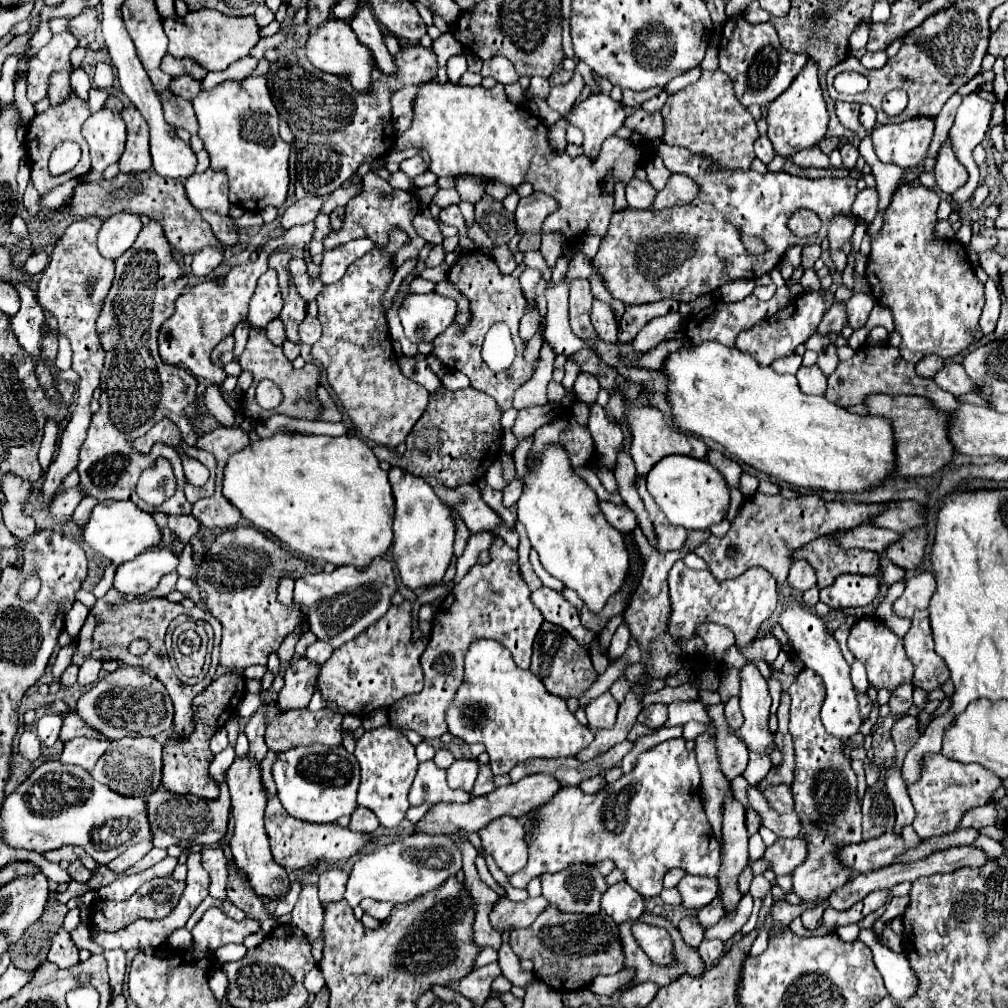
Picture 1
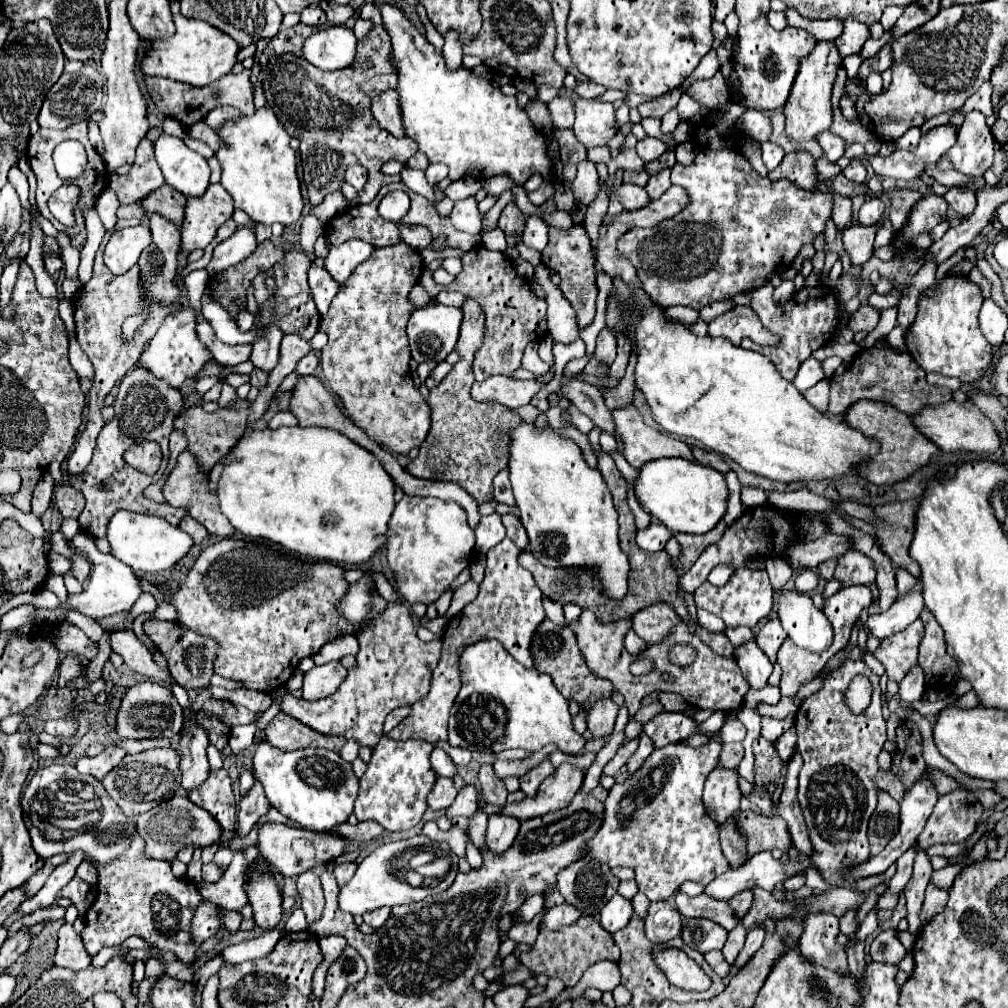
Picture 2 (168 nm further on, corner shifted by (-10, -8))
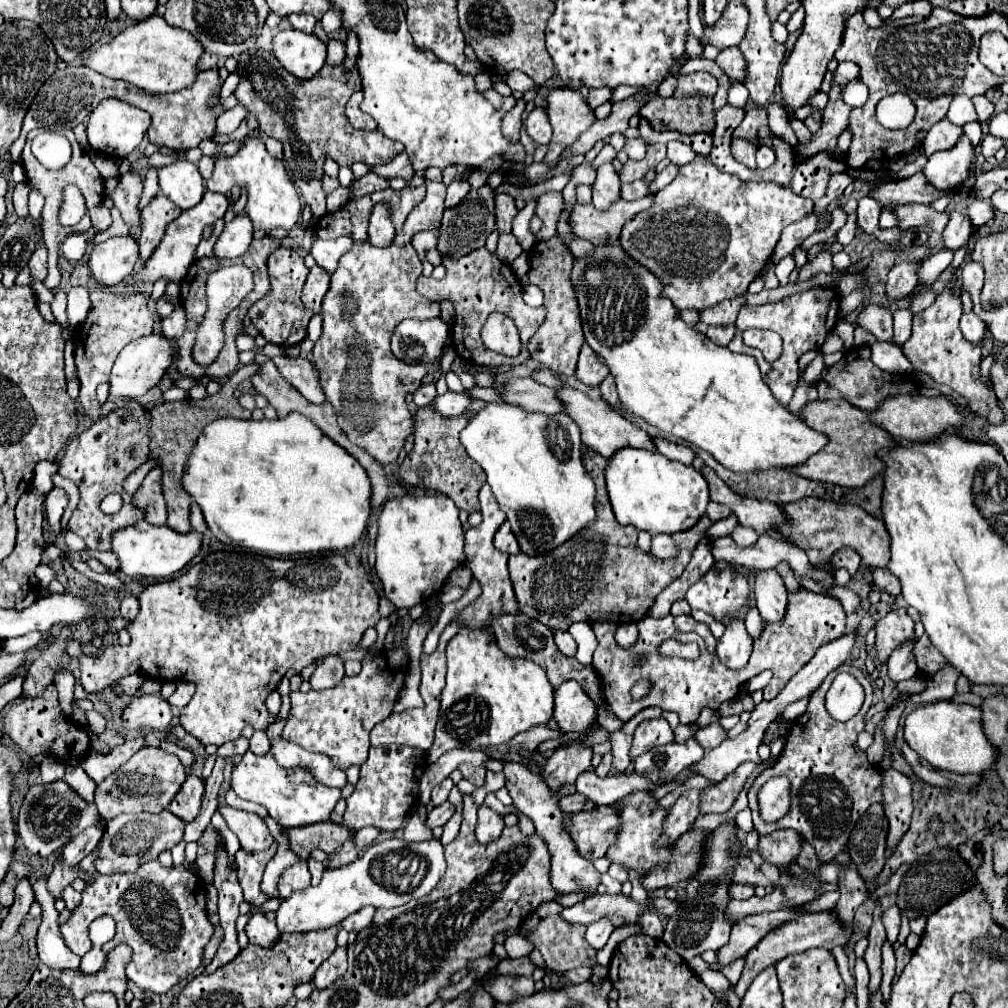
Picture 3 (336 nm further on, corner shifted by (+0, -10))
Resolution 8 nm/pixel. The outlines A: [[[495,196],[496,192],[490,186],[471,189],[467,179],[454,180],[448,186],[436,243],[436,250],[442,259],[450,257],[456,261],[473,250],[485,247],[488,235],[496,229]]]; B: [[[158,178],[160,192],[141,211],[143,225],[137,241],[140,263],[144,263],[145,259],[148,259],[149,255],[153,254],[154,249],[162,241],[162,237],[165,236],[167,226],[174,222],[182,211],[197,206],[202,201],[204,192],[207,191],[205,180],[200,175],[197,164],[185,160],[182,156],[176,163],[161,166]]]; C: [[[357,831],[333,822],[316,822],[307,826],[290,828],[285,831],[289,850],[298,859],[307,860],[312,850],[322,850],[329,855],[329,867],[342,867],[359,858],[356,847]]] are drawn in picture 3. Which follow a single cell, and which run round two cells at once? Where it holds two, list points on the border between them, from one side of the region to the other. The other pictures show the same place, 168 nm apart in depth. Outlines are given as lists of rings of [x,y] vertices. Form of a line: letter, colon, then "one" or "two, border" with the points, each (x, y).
A: two, border (470, 188), (456, 205), (445, 209)
B: two, border (160, 191), (172, 200), (183, 210)
C: two, border (349, 829), (347, 838), (329, 856)

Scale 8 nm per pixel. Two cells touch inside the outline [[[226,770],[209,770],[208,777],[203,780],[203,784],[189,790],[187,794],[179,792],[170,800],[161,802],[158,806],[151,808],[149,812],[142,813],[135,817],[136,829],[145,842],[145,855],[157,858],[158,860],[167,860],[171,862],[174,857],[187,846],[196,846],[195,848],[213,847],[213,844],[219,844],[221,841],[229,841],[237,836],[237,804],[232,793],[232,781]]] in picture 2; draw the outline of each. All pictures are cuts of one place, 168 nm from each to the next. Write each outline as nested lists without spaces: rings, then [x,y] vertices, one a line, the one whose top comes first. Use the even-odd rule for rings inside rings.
[[[209,770],[203,784],[187,792],[189,800],[204,808],[222,825],[222,842],[237,836],[237,804],[232,793],[232,781],[226,770]]]
[[[179,792],[170,800],[161,802],[158,806],[151,808],[149,812],[135,817],[136,829],[145,842],[145,855],[167,860],[171,862],[174,857],[187,846],[195,848],[213,847],[222,839],[222,825],[208,811],[192,803],[184,792]]]

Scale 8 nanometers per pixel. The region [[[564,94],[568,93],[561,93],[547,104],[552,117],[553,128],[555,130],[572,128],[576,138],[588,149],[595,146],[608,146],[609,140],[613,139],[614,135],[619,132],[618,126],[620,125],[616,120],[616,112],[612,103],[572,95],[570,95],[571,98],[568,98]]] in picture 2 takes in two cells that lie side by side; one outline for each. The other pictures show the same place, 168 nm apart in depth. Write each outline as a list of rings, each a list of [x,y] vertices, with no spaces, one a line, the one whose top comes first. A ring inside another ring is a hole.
[[[561,93],[547,104],[555,130],[572,128],[575,121],[574,96],[570,95],[571,98],[568,98],[564,94],[568,93]]]
[[[574,96],[575,99],[575,121],[572,125],[574,135],[585,148],[595,146],[608,146],[609,140],[614,138],[619,130],[620,123],[616,120],[616,112],[612,103],[600,102],[596,99],[584,99]]]

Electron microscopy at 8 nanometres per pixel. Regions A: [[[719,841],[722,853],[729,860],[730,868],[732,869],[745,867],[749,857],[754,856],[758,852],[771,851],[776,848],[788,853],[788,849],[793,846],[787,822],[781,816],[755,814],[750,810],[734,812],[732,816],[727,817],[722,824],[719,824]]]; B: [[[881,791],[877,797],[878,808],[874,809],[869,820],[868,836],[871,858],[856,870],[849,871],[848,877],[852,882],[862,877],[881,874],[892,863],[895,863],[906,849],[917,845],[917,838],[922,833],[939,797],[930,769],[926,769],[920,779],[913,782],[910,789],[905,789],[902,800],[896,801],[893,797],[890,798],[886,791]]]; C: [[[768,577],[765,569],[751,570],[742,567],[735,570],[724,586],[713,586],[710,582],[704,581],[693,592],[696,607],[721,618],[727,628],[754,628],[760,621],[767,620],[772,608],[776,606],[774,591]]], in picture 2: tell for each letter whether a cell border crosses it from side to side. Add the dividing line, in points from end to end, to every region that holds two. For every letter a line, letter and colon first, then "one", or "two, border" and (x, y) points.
A: two, border (732, 815), (736, 818), (737, 825), (748, 842), (749, 856)
B: two, border (899, 801), (897, 832), (876, 855), (871, 856)
C: one

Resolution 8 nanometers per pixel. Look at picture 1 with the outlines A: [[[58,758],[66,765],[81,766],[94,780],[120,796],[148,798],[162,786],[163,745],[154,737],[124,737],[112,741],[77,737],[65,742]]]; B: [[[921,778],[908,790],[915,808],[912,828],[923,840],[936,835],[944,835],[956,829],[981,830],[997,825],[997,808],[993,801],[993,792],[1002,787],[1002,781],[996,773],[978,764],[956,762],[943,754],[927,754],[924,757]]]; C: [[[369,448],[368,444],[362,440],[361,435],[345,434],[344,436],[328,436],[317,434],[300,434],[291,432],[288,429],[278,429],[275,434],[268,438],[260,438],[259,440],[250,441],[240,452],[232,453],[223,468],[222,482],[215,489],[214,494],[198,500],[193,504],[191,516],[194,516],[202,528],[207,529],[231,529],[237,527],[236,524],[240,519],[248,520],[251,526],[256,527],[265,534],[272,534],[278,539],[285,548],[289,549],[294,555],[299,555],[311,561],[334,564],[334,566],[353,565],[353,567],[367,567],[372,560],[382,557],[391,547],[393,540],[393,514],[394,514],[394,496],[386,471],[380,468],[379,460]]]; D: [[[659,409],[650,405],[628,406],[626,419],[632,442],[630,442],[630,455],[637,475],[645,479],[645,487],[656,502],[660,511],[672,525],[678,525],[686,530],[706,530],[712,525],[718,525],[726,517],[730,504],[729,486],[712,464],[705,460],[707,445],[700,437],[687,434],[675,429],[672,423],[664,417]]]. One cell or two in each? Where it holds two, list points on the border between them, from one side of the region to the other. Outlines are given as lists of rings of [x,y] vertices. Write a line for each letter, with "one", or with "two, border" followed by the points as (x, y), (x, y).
A: two, border (109, 741), (107, 748), (97, 759), (90, 772)
B: two, border (993, 802), (990, 801), (969, 809), (959, 822), (959, 827)
C: two, border (220, 487), (221, 494), (242, 517)
D: two, border (704, 459), (672, 453), (660, 459), (642, 475)

